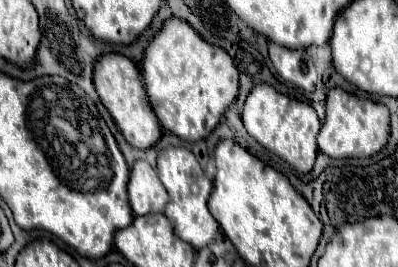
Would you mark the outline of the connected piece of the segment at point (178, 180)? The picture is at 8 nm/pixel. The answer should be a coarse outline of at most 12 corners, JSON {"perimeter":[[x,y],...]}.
{"perimeter":[[167,147],[157,173],[165,215],[193,249],[219,225],[207,201],[213,183],[185,147]]}

